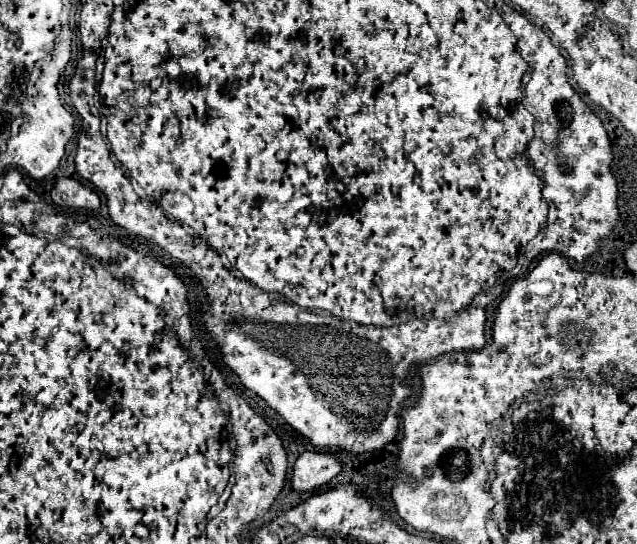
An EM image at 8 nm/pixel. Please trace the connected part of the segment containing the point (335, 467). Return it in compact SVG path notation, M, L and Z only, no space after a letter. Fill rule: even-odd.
M305 451L293 465L291 489L293 491L313 491L329 483L341 471L339 461L331 453Z

